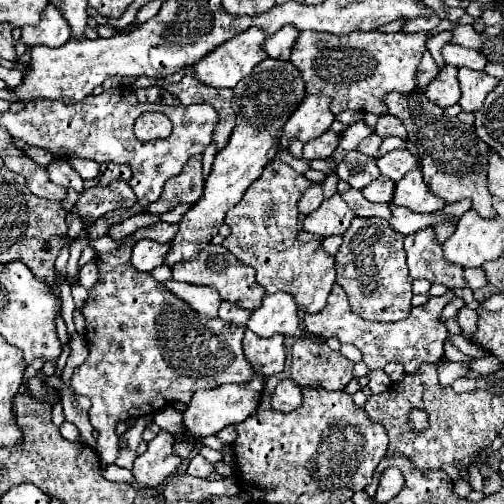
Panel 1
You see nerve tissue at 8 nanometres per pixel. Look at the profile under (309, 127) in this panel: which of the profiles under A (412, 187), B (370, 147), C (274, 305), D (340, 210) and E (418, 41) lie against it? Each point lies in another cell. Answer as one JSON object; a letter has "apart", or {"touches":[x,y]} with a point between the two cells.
{"A":"apart","B":"apart","C":"apart","D":"apart","E":{"touches":[324,94]}}

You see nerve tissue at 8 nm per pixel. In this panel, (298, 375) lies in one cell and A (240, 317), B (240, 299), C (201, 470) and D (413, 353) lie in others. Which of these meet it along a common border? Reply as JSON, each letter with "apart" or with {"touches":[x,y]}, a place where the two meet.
{"A":"apart","B":"apart","C":"apart","D":{"touches":[316,336]}}

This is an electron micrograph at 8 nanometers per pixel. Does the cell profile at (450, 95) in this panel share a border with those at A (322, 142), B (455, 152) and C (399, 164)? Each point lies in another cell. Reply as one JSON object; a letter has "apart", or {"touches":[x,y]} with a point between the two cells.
{"A":"apart","B":{"touches":[425,94]},"C":"apart"}

